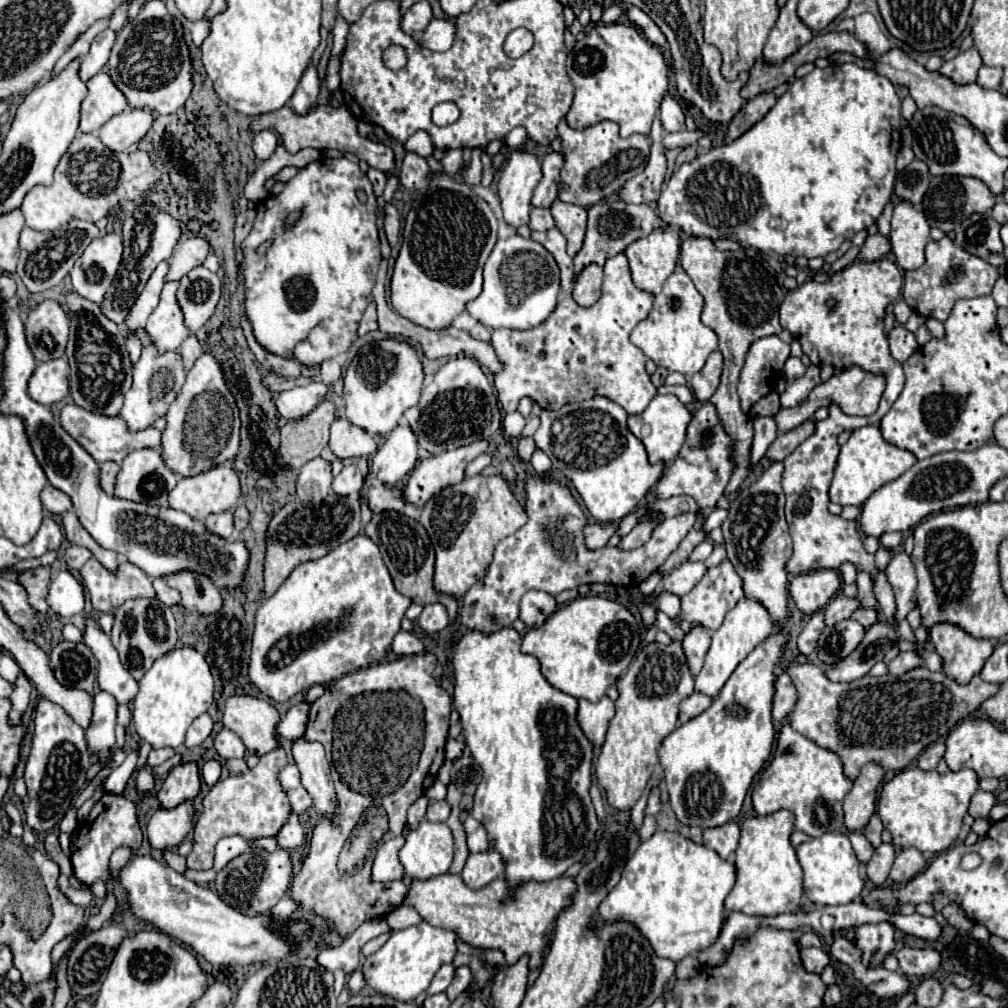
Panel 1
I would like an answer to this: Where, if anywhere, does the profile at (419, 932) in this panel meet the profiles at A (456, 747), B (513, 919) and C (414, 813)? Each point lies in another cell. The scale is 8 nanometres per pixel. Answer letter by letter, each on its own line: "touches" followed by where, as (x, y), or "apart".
A: apart
B: touches (441, 927)
C: apart

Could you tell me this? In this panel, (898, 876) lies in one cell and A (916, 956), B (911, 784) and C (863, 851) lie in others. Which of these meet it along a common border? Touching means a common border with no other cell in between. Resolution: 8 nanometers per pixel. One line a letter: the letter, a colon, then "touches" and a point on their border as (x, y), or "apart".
A: apart
B: touches (916, 848)
C: apart

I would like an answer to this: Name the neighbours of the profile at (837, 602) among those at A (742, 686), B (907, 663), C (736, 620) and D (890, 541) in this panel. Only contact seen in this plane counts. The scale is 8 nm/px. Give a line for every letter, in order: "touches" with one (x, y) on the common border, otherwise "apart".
A: apart
B: apart
C: apart
D: apart

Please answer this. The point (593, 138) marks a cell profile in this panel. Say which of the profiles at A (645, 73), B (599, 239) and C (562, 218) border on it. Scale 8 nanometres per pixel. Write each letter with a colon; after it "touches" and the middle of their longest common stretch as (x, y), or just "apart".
A: touches (600, 122)
B: touches (600, 201)
C: touches (572, 202)

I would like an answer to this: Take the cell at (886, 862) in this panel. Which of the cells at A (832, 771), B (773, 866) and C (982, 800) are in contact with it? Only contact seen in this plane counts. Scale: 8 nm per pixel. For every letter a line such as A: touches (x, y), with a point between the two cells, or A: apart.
A: apart
B: apart
C: apart

